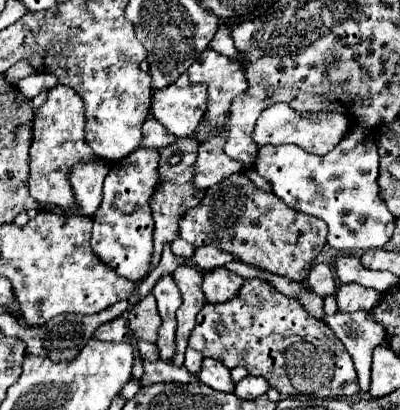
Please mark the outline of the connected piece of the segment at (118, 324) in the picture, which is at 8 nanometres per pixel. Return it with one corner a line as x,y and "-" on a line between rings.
116,318
112,322
106,322
102,324
96,332
94,332
94,338
96,340
104,340
104,342
118,342
118,340
128,340
130,334
128,334
128,326
126,326
126,320
124,318

